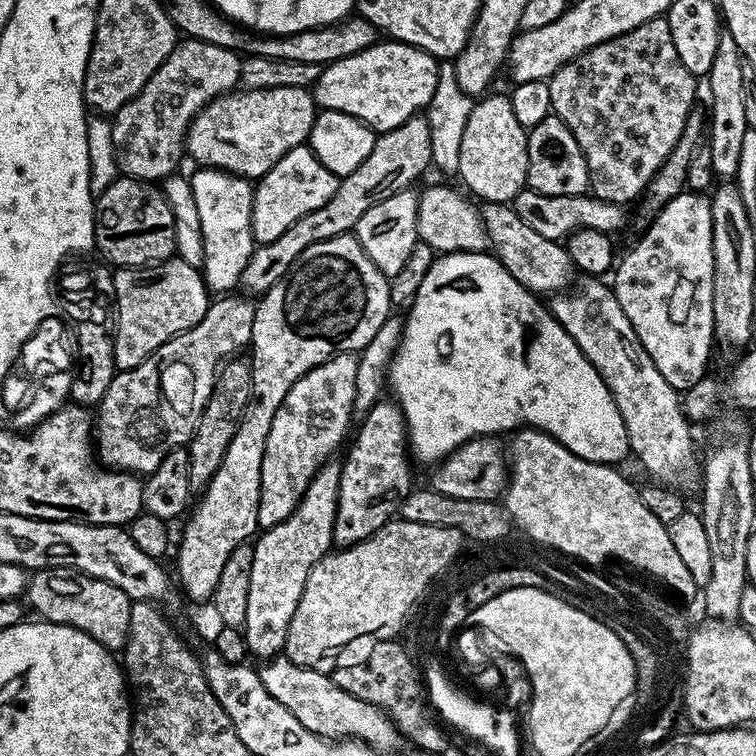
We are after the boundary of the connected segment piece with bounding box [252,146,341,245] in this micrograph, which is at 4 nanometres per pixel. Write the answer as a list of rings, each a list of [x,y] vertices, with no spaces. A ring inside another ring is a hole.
[[[301,146],[287,152],[267,174],[255,181],[252,189],[253,241],[257,245],[262,245],[266,242],[274,242],[274,238],[282,238],[282,234],[286,234],[286,230],[290,230],[290,226],[294,226],[294,222],[298,222],[298,218],[318,210],[318,206],[326,206],[326,202],[330,202],[330,198],[334,198],[340,182],[341,177],[326,170],[326,166],[322,166],[322,162],[318,162],[318,158],[312,153],[311,148]]]

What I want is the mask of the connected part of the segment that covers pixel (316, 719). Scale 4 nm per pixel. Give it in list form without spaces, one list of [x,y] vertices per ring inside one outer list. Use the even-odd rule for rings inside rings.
[[[283,654],[261,663],[258,671],[262,686],[266,686],[271,696],[278,698],[278,702],[282,702],[282,706],[286,706],[286,710],[306,726],[306,730],[325,736],[327,740],[360,740],[369,744],[377,754],[392,752],[402,744],[400,731],[381,708],[362,702],[362,698],[354,698],[354,694],[346,694],[342,686],[332,681],[329,673],[298,666]]]

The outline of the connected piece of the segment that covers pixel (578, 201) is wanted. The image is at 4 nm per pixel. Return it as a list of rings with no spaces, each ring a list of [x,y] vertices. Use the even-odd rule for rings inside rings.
[[[527,186],[510,203],[518,218],[522,218],[530,230],[542,234],[542,238],[561,242],[567,241],[570,234],[583,228],[616,234],[624,224],[626,212],[625,205],[606,202],[591,194],[538,194],[538,190]]]

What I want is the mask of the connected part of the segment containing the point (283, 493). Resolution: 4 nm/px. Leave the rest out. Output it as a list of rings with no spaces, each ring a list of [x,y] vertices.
[[[350,352],[330,357],[324,364],[300,376],[298,382],[290,386],[290,394],[286,394],[282,406],[278,406],[278,414],[274,414],[274,422],[270,426],[270,438],[266,438],[266,450],[262,454],[258,502],[258,525],[261,529],[278,526],[278,522],[294,514],[314,474],[328,463],[335,453],[332,451],[340,443],[345,443],[349,435],[348,423],[354,419],[354,378],[358,378],[356,361],[357,357]]]

